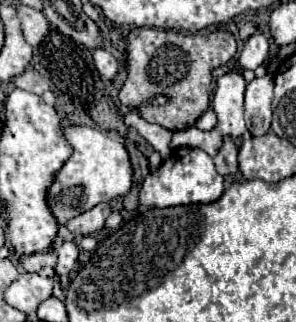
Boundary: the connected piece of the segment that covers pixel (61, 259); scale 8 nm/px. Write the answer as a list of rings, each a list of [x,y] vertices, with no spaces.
[[[63,243],[57,251],[57,263],[55,263],[55,275],[57,277],[65,277],[69,275],[69,271],[73,269],[75,261],[77,261],[77,245],[75,243]]]

